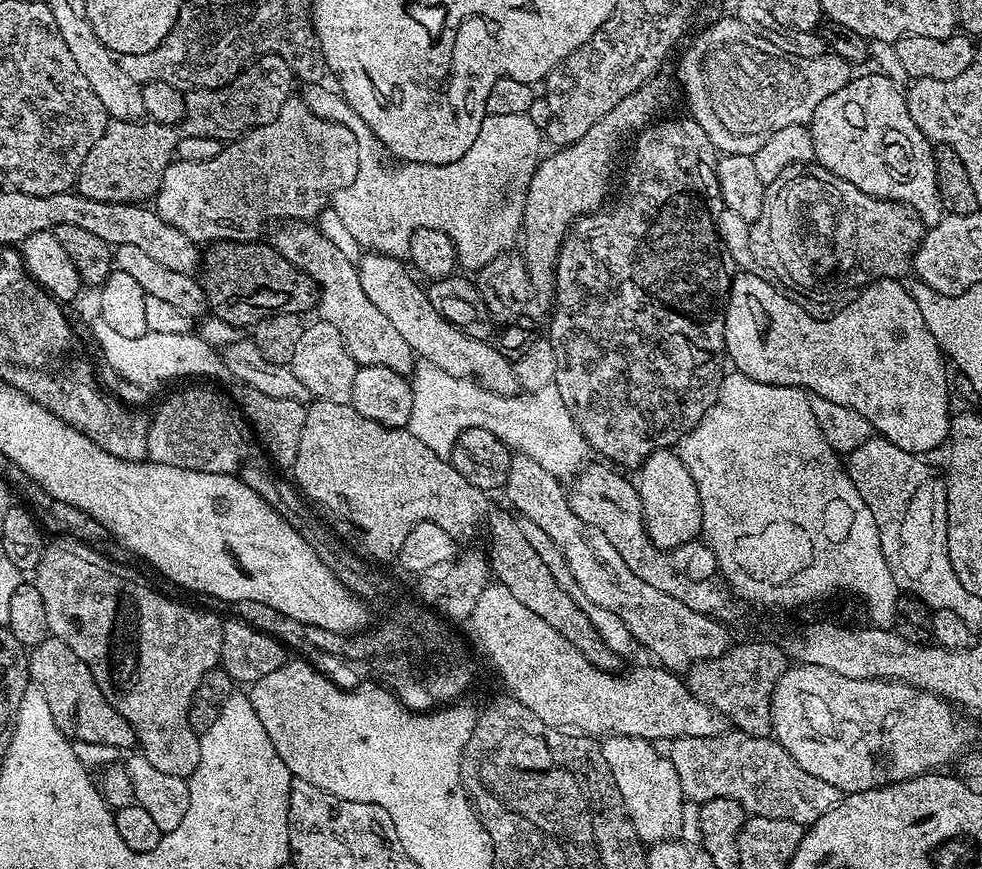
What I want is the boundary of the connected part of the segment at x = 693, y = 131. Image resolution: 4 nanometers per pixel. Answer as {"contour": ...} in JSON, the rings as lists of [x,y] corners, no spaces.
{"contour":[[[691,118],[659,120],[649,124],[635,137],[636,149],[633,150],[632,157],[628,160],[628,169],[624,172],[624,189],[621,190],[620,197],[613,202],[612,208],[605,207],[599,212],[592,212],[589,216],[576,217],[576,221],[565,234],[556,259],[555,307],[551,309],[552,317],[548,320],[548,332],[546,332],[546,338],[554,350],[556,363],[554,386],[566,410],[570,410],[570,418],[574,418],[589,449],[595,455],[596,452],[600,455],[597,457],[624,470],[640,466],[654,451],[671,449],[679,445],[689,432],[693,432],[698,422],[702,422],[702,418],[714,406],[720,384],[726,375],[724,314],[728,311],[728,293],[732,290],[734,276],[733,273],[728,273],[730,264],[726,259],[720,236],[716,233],[713,216],[724,207],[716,177],[718,153],[710,142],[706,130],[702,130],[702,126],[698,126],[696,120]]]}

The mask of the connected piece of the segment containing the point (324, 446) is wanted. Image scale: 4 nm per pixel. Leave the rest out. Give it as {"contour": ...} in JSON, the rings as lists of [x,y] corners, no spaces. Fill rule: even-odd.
{"contour":[[[313,399],[307,405],[306,422],[298,438],[298,454],[290,472],[296,475],[295,487],[313,505],[320,504],[321,513],[332,515],[330,524],[336,535],[372,562],[395,561],[402,550],[402,542],[406,542],[410,530],[414,530],[418,522],[434,522],[434,526],[442,526],[453,540],[463,542],[475,534],[476,527],[488,516],[489,493],[462,478],[462,474],[454,470],[451,459],[434,454],[430,446],[418,442],[407,428],[387,428],[370,422],[370,418],[362,418],[351,404]]]}

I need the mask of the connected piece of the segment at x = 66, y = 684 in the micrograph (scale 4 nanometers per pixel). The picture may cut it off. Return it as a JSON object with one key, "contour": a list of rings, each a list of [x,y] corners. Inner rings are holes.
{"contour":[[[49,635],[42,642],[38,642],[30,649],[26,656],[29,681],[42,690],[47,705],[50,706],[51,717],[57,724],[58,730],[79,742],[98,742],[102,746],[114,746],[118,750],[137,747],[136,735],[126,718],[106,702],[102,690],[94,683],[94,674],[62,642],[57,636]]]}

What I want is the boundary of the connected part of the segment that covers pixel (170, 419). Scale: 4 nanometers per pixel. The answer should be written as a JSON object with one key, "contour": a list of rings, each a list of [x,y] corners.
{"contour":[[[184,388],[181,392],[172,392],[160,405],[156,408],[156,413],[151,413],[148,422],[148,433],[146,434],[146,450],[145,457],[151,463],[165,464],[166,466],[178,466],[186,470],[198,470],[199,472],[209,472],[210,474],[230,474],[238,477],[246,486],[250,486],[250,482],[246,482],[246,470],[262,470],[266,467],[266,456],[263,451],[254,443],[254,433],[247,420],[244,419],[244,413],[239,407],[232,405],[232,400],[228,396],[223,396],[220,392],[215,392],[212,388]]]}

